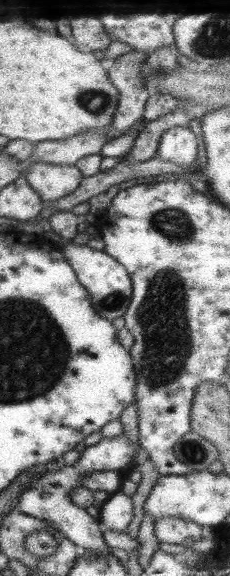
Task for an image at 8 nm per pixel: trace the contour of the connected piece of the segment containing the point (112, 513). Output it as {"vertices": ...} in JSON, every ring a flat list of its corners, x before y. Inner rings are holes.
{"vertices":[[120,491,112,492,103,501,98,512,98,520,104,530,127,533,126,527,130,525,130,519,132,519,130,496]]}

